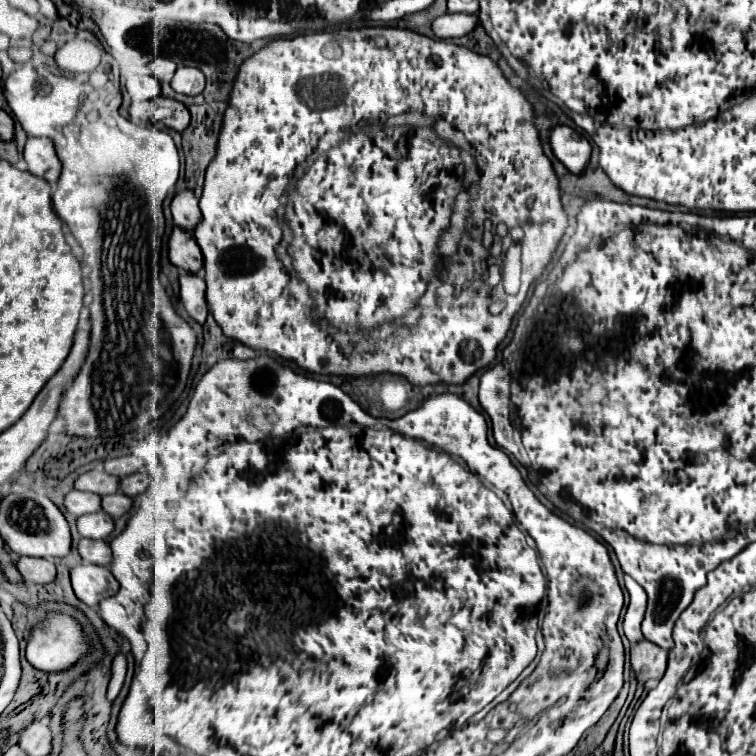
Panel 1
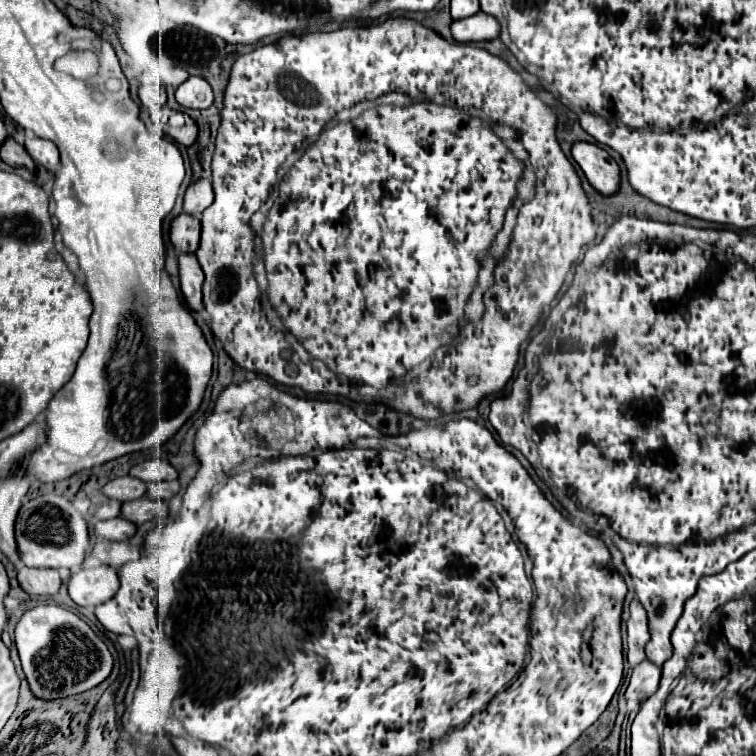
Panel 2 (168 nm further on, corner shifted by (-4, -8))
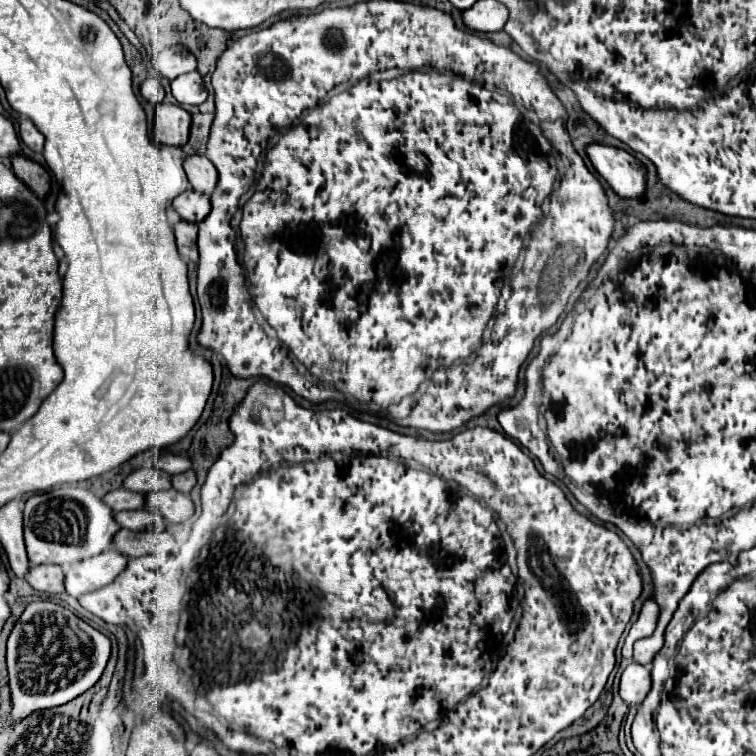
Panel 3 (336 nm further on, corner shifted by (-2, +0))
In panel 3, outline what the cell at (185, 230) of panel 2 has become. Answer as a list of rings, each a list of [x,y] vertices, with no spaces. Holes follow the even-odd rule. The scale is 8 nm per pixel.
[[[184,190],[176,200],[174,208],[180,214],[180,218],[190,222],[202,222],[202,218],[210,212],[210,194],[202,194],[196,190]]]

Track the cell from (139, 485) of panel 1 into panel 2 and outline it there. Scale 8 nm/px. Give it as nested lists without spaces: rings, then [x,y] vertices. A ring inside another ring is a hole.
[[[176,480],[174,482],[152,482],[148,486],[146,496],[152,500],[170,500],[178,492],[178,488],[180,484]]]

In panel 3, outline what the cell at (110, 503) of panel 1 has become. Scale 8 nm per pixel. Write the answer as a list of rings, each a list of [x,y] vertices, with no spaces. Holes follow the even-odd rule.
[[[170,488],[166,492],[146,494],[146,510],[162,514],[170,524],[180,524],[194,514],[194,502],[190,500],[188,494]]]

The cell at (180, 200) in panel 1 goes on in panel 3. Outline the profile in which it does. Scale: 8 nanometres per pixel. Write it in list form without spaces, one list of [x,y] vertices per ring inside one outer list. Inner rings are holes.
[[[192,154],[184,156],[184,170],[188,174],[190,186],[198,192],[210,194],[216,188],[216,168],[204,154]]]

